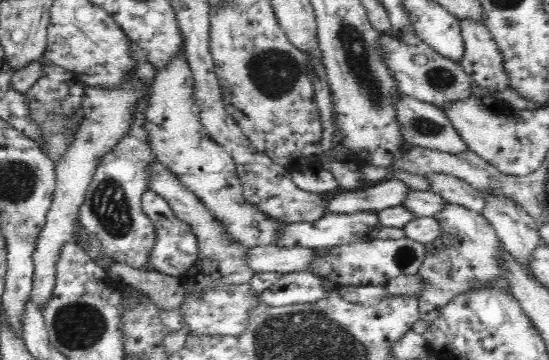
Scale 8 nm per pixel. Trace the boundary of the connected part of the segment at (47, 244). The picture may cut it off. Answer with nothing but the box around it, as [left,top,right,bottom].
[31,39,158,311]

